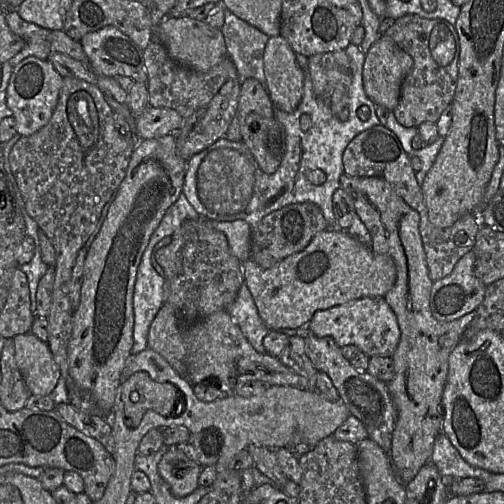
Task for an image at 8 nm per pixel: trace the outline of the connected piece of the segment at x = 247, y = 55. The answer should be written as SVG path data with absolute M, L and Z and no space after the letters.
M225 9L221 28L227 54L233 61L239 77L254 78L264 83L264 52L269 36Z

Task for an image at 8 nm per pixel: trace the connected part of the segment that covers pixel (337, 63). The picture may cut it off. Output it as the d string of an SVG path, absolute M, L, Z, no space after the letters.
M344 51L315 54L308 59L313 92L339 120L349 118L349 89L352 83L351 60Z

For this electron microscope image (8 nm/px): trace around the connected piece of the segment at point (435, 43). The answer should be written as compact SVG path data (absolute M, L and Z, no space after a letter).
M415 14L397 18L382 35L391 38L413 59L413 67L401 84L399 101L392 111L405 127L436 123L452 102L458 80L460 43L455 25L444 19L426 19Z

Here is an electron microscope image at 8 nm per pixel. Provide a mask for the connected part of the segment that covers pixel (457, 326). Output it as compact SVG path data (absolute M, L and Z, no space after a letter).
M343 173L340 188L352 197L355 212L371 235L372 250L391 258L396 268L395 284L383 297L395 313L401 332L392 356L395 376L389 383L397 412L389 458L398 479L407 485L431 459L433 441L443 417L437 404L447 381L449 356L463 339L475 312L450 322L439 321L432 315L430 294L434 281L430 278L419 231L420 215L395 193L389 182L381 177L352 177Z

